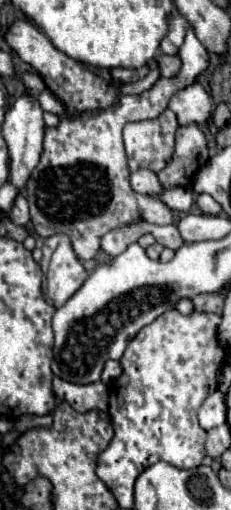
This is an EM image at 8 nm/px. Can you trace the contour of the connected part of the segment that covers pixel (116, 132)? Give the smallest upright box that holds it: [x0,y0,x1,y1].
[26,29,208,259]

